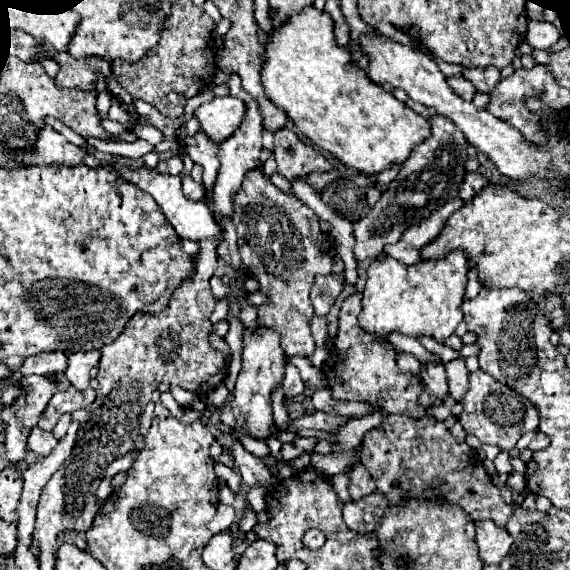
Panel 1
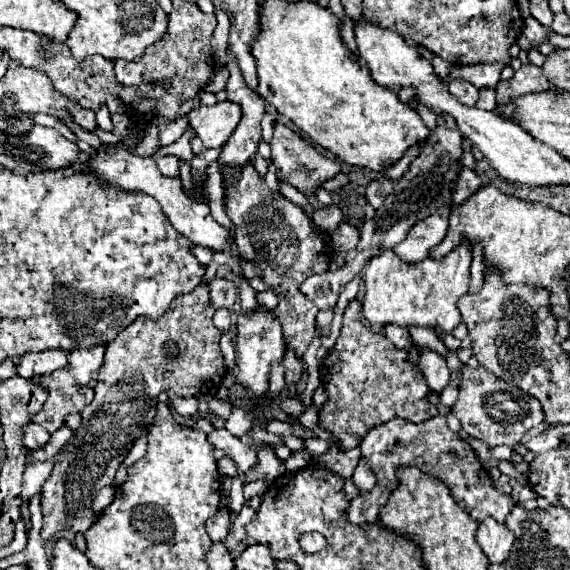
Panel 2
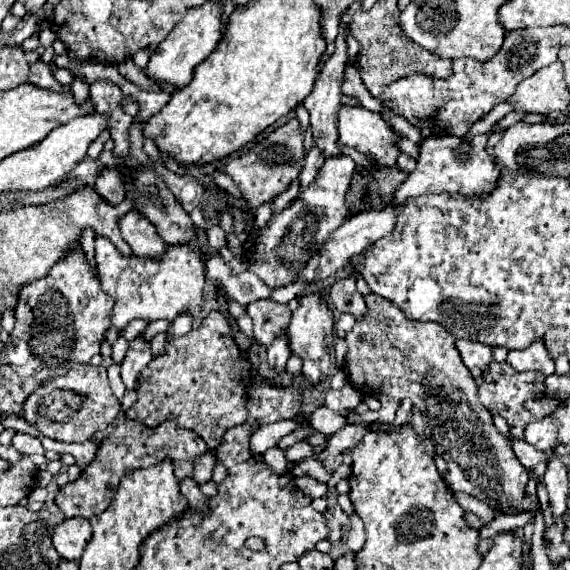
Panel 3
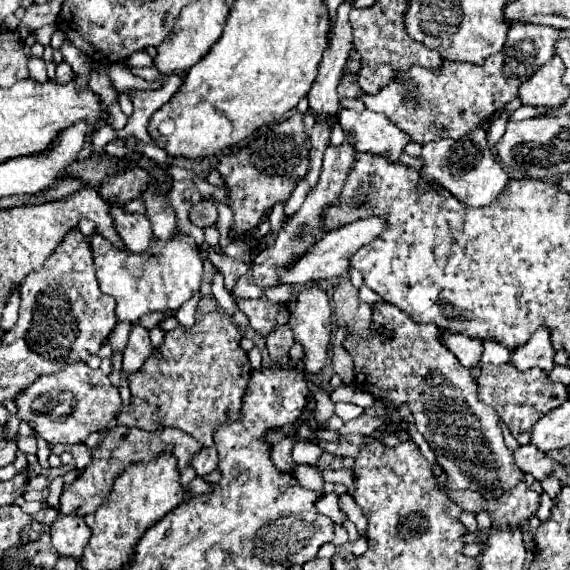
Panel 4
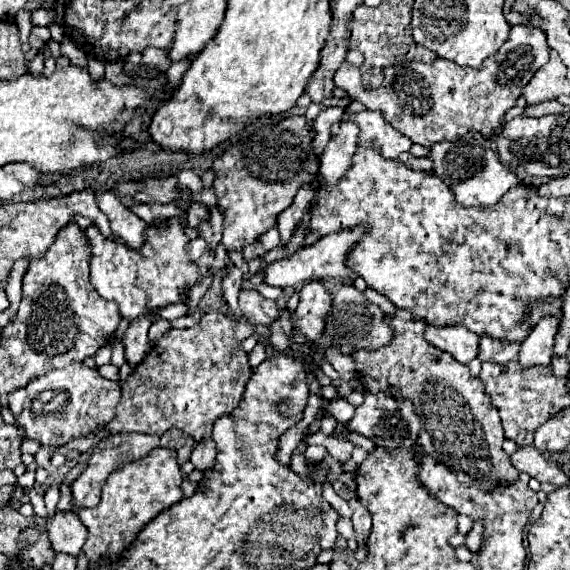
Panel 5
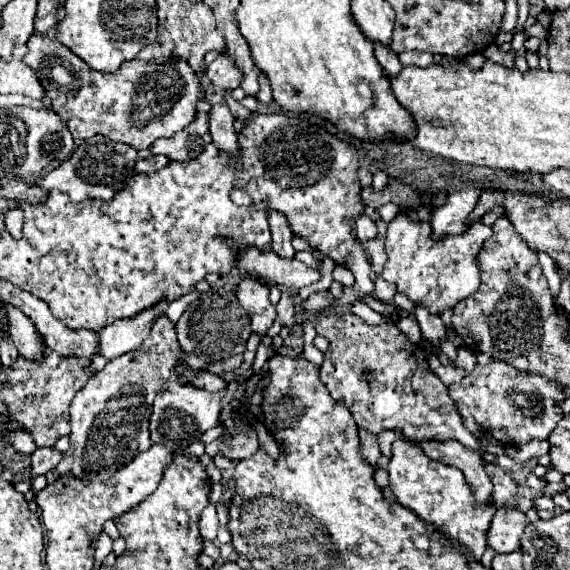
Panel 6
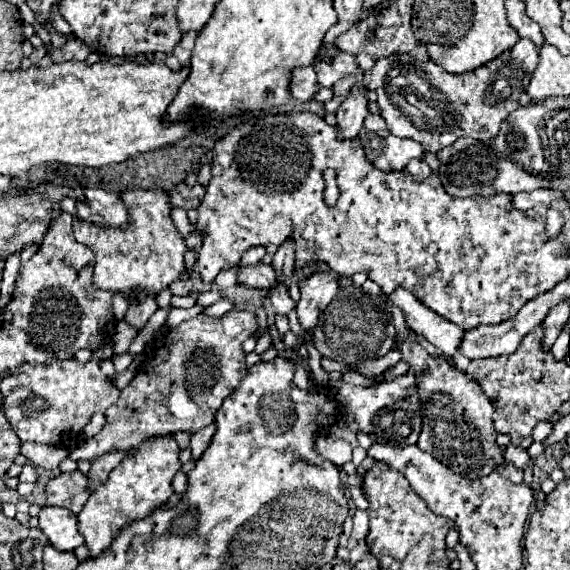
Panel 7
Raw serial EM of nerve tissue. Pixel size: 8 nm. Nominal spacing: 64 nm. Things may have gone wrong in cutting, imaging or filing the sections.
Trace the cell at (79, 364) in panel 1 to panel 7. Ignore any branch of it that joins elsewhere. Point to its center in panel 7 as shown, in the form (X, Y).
(448, 337)

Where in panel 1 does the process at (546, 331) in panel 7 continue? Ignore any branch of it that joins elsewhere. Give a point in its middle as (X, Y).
(46, 364)

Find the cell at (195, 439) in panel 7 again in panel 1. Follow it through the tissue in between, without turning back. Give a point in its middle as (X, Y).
(360, 486)

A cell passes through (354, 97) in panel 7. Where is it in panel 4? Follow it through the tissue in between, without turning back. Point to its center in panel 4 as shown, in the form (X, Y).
(303, 230)

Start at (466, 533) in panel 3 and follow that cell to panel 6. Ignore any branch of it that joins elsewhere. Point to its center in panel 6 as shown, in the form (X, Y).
(163, 538)

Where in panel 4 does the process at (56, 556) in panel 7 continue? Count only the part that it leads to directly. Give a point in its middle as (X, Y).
(66, 569)

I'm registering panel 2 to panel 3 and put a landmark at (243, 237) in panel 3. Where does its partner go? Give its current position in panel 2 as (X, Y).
(326, 237)

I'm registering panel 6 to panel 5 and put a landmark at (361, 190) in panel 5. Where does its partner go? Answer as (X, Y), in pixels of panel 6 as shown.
(208, 190)

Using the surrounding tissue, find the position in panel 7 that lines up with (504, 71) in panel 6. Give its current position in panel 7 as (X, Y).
(65, 71)

